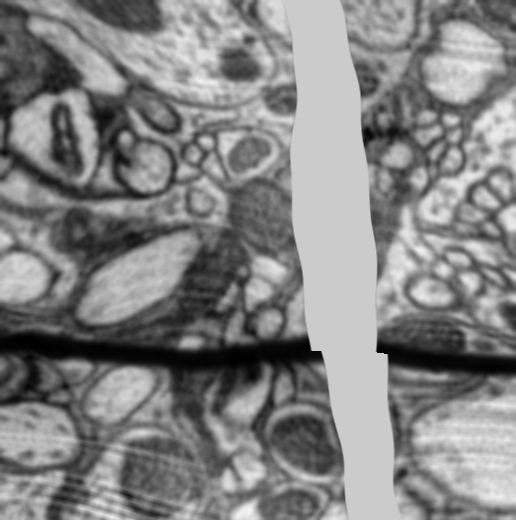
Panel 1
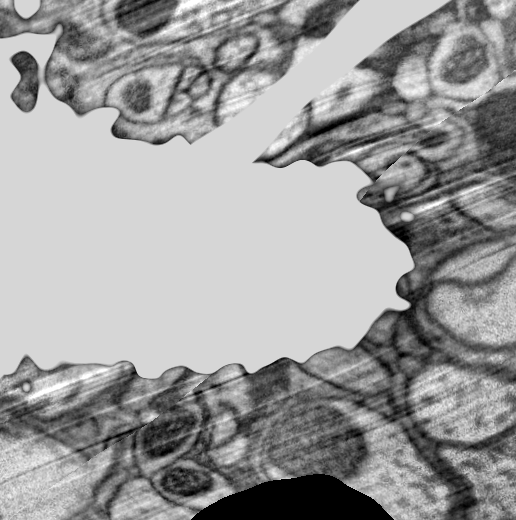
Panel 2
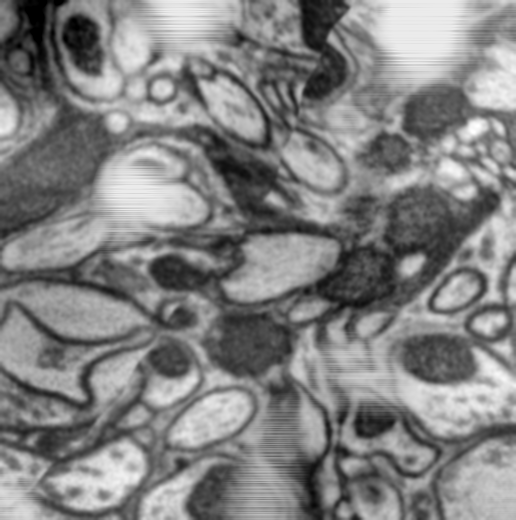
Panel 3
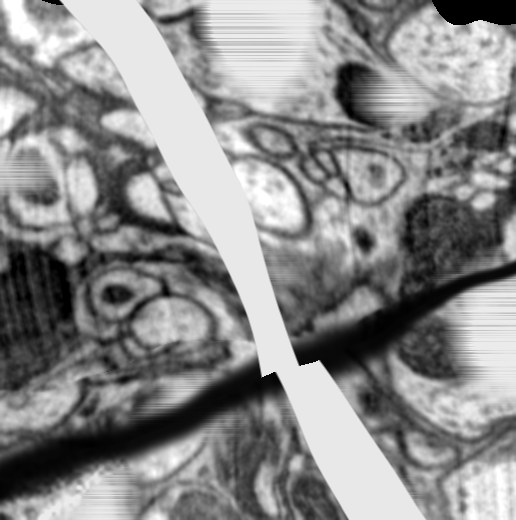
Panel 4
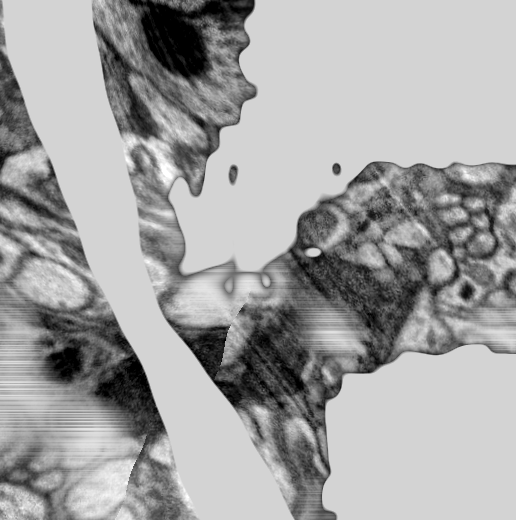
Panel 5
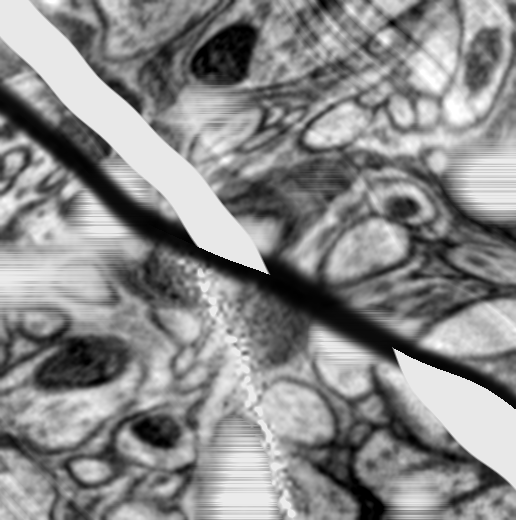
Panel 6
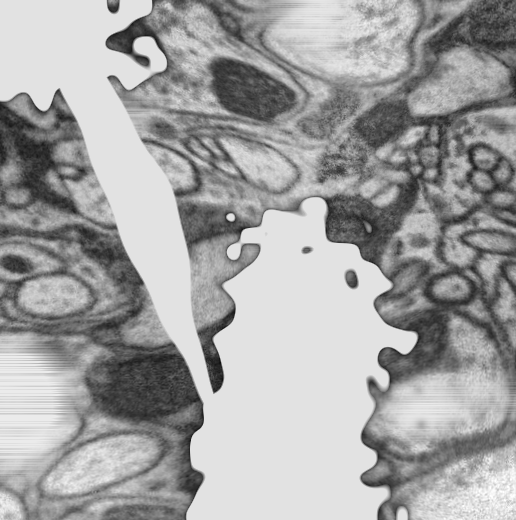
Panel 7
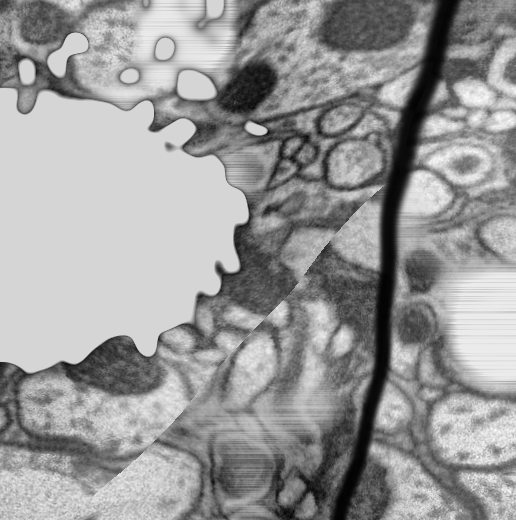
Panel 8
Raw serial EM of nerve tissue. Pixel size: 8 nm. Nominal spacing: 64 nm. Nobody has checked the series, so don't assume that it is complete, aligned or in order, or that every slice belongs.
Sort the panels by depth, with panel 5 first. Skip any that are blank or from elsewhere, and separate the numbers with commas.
5, 1, 8, 2, 4, 7, 3, 6

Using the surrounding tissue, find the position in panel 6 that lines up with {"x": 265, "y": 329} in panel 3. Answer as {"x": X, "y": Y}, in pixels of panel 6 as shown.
{"x": 266, "y": 309}

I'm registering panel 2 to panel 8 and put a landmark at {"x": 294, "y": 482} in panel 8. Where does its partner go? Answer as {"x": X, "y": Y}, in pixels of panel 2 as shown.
{"x": 224, "y": 430}

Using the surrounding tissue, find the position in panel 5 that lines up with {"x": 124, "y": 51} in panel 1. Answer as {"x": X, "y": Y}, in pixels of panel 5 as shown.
{"x": 192, "y": 100}

